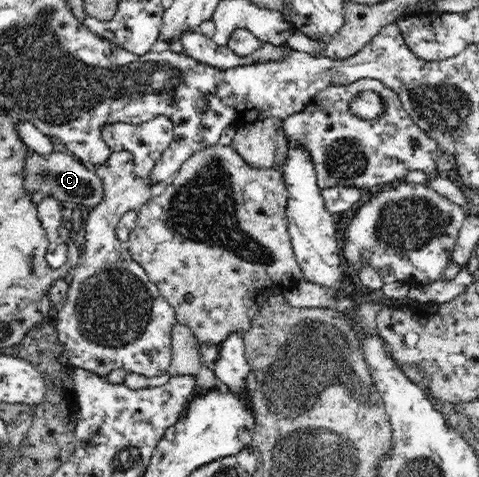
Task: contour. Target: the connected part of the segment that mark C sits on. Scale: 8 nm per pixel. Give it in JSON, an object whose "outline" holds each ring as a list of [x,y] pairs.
{"outline":[[[62,148],[54,150],[49,155],[40,155],[35,151],[28,150],[23,157],[24,188],[30,192],[40,192],[44,197],[54,195],[67,208],[69,206],[86,206],[93,209],[101,202],[101,178],[93,167],[84,165],[69,152]]]}

